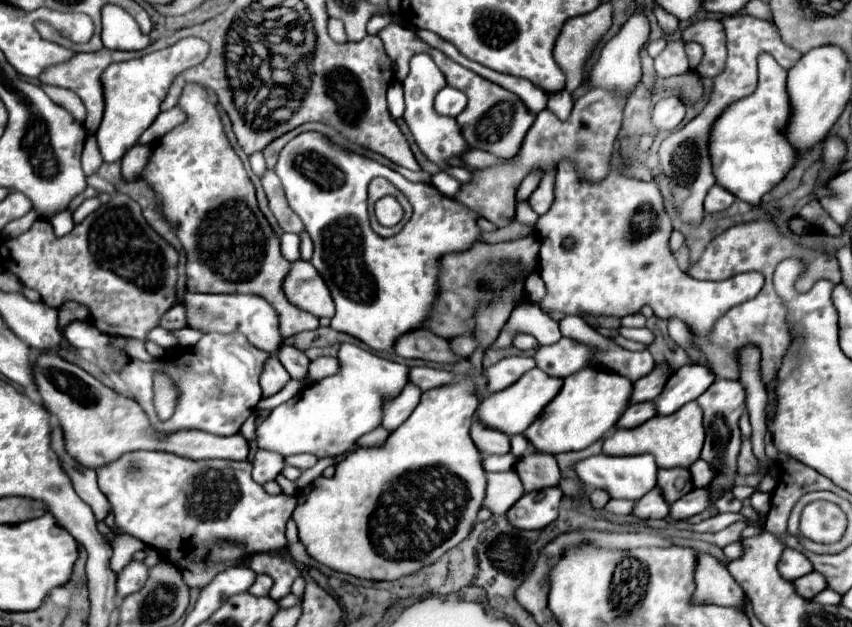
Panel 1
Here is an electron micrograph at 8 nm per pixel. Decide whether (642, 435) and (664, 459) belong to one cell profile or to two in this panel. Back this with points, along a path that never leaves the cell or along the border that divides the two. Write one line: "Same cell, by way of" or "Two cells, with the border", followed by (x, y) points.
Same cell, by way of (654, 447)

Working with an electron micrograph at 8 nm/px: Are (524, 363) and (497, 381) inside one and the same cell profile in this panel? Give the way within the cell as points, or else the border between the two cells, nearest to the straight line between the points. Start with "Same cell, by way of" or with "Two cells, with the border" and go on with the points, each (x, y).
Same cell, by way of (500, 370)

